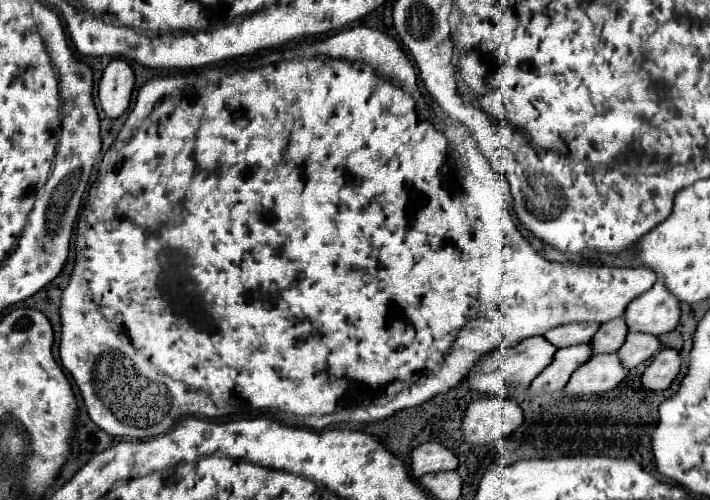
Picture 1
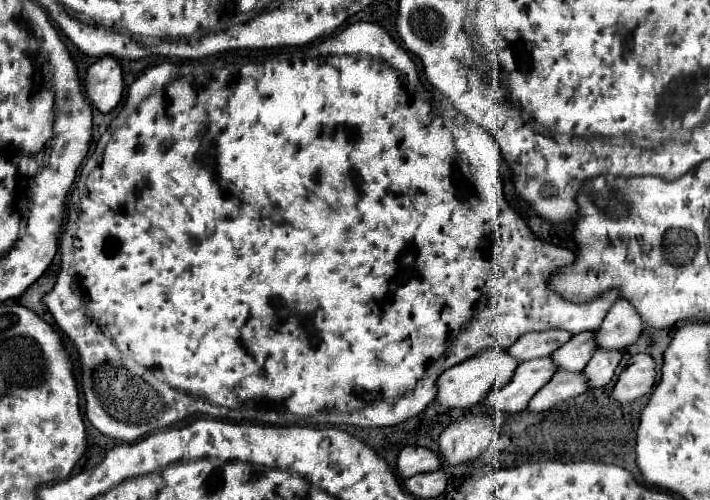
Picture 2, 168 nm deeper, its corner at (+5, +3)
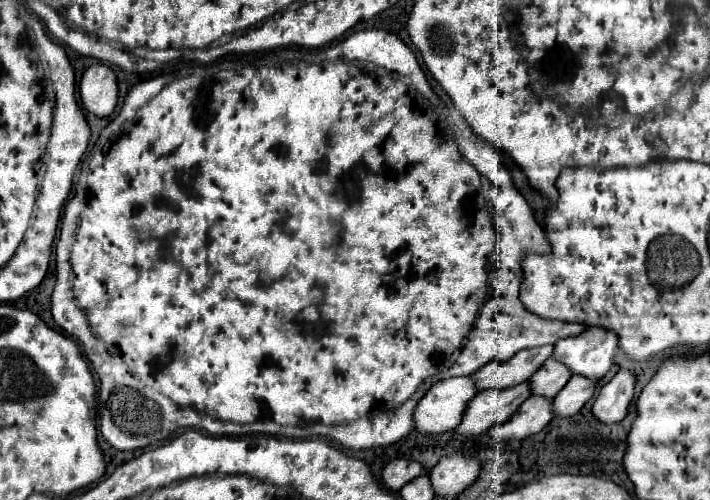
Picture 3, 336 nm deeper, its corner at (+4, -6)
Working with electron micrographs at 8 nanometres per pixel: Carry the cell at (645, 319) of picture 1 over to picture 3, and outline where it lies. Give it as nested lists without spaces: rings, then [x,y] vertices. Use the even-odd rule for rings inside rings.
[[[587,328],[577,336],[563,338],[553,346],[553,360],[559,360],[571,374],[581,374],[599,380],[611,368],[611,358],[617,352],[617,338],[603,328]]]

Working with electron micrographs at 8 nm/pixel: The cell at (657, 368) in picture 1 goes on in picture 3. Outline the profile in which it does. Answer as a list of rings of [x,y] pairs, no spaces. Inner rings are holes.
[[[619,370],[611,378],[611,382],[607,382],[599,390],[597,400],[593,402],[593,416],[603,424],[621,422],[633,398],[633,388],[635,388],[633,374],[627,370]]]

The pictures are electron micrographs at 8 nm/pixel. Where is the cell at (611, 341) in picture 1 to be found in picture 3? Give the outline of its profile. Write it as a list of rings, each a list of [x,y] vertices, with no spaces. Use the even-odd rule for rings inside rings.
[[[549,358],[527,382],[531,384],[533,396],[553,398],[569,378],[571,378],[571,372],[567,372],[567,368],[563,368],[563,364],[559,364],[557,360]]]

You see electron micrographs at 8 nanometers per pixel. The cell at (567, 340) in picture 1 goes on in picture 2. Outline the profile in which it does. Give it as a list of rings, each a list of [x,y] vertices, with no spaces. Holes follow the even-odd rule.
[[[540,331],[540,333],[526,333],[522,335],[508,351],[518,361],[530,361],[536,357],[552,355],[562,343],[566,343],[572,335],[568,331]]]

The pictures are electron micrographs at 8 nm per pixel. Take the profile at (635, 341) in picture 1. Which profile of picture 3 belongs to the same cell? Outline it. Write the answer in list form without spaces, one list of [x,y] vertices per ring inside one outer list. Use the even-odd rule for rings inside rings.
[[[571,376],[561,392],[553,398],[551,408],[555,416],[573,416],[593,396],[593,380],[585,376]]]

